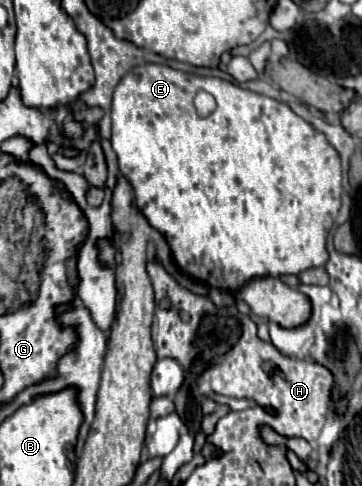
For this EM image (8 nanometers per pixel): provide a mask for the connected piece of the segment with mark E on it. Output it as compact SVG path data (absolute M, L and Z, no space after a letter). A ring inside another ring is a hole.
M145 63L139 67L133 67L115 87L111 103L112 136L111 145L117 154L118 166L121 173L129 179L129 183L135 189L135 203L147 217L147 221L163 233L167 239L171 253L181 269L185 269L191 277L207 283L209 287L223 289L227 293L235 293L245 281L253 277L263 275L297 275L311 267L321 267L327 263L327 235L329 229L339 213L341 207L341 159L335 151L335 147L325 139L323 133L313 129L307 121L303 121L299 115L295 115L285 103L275 101L271 97L241 89L229 81L217 79L217 77L197 77L189 75L177 69L171 69L167 65L155 65ZM199 91L207 91L215 97L217 107L207 117L199 117L195 109L195 95Z

